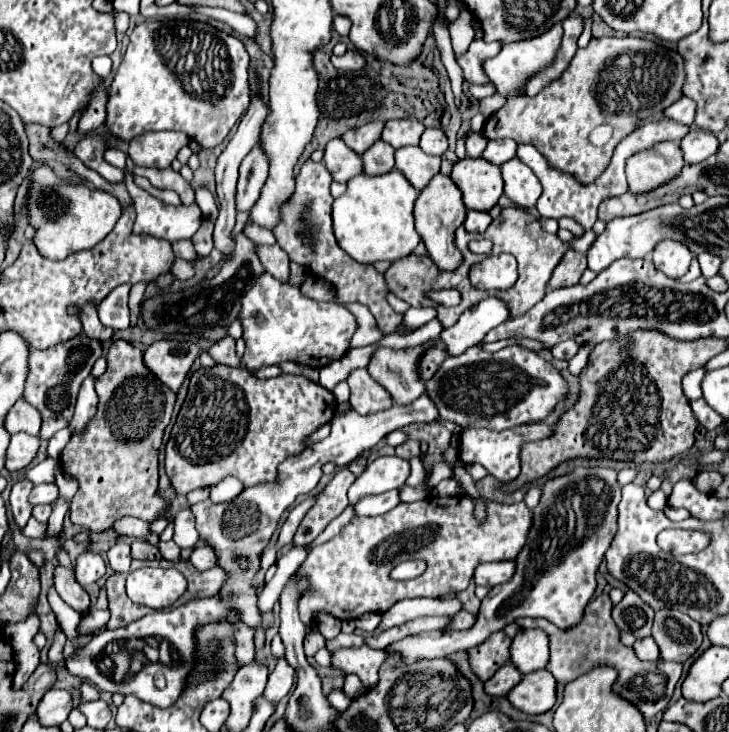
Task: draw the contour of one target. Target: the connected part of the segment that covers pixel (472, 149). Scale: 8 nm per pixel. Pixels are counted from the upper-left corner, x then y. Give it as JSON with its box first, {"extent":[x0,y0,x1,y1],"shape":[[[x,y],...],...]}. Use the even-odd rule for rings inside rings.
{"extent":[465,132,487,158],"shape":[[[471,132],[465,146],[467,146],[467,156],[479,158],[481,152],[485,150],[485,146],[487,146],[487,140],[485,140],[485,136],[481,132]]]}

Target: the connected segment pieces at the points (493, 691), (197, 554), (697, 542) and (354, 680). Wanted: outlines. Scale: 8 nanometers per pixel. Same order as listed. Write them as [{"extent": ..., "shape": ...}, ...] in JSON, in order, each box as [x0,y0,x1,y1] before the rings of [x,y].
[{"extent":[485,662,521,696],"shape":[[[509,662],[503,668],[499,668],[489,682],[485,682],[485,692],[491,696],[505,696],[515,684],[519,684],[521,678],[521,672]]]},{"extent":[189,544,217,570],"shape":[[[201,544],[201,546],[195,546],[189,562],[191,562],[197,570],[209,570],[209,568],[217,566],[217,554],[213,552],[211,546]]]},{"extent":[657,530,709,554],"shape":[[[663,530],[657,536],[657,544],[663,552],[669,554],[693,554],[701,552],[709,544],[709,536],[697,530]]]},{"extent":[343,676,365,698],"shape":[[[345,676],[345,686],[343,686],[343,690],[345,690],[345,694],[347,694],[349,698],[353,698],[353,696],[357,696],[359,692],[363,692],[365,688],[363,688],[363,684],[361,684],[361,680],[359,680],[357,676]]]}]

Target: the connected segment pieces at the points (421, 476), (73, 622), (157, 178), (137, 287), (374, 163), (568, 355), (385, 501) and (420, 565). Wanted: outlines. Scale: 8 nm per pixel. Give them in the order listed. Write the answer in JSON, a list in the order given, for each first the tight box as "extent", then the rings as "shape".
[{"extent":[407,458,427,486],"shape":[[[413,458],[413,460],[411,460],[411,476],[407,478],[407,484],[417,486],[417,484],[419,484],[419,482],[423,482],[425,478],[427,478],[427,474],[425,474],[423,462],[421,462],[419,458]]]},{"extent":[49,588,81,640],"shape":[[[55,588],[49,590],[49,604],[51,604],[51,608],[53,608],[53,612],[55,612],[55,616],[57,616],[59,624],[61,624],[61,628],[63,628],[63,632],[67,634],[67,638],[75,640],[77,638],[77,624],[81,620],[81,614],[77,610],[73,610],[71,606],[67,606],[59,598]]]},{"extent":[133,168,195,204],"shape":[[[133,168],[135,176],[143,176],[147,178],[155,188],[173,188],[179,196],[183,204],[193,204],[195,202],[195,194],[193,188],[189,186],[189,182],[183,180],[183,176],[179,172],[175,172],[173,168]]]},{"extent":[128,282,147,327],"shape":[[[138,282],[131,287],[129,294],[128,306],[130,309],[130,327],[135,327],[138,324],[138,316],[140,313],[140,303],[142,301],[144,292],[147,288],[147,282]]]},{"extent":[361,140,395,176],"shape":[[[377,140],[361,158],[363,158],[363,172],[369,176],[377,174],[387,174],[393,170],[395,160],[393,160],[395,148],[383,140]]]},{"extent":[551,340,579,360],"shape":[[[569,340],[569,342],[561,342],[561,344],[553,346],[551,354],[553,354],[553,358],[557,358],[557,360],[571,360],[571,358],[577,354],[577,350],[579,350],[579,346]]]},{"extent":[355,490,399,516],"shape":[[[389,490],[379,496],[365,496],[355,504],[357,516],[379,516],[393,510],[399,504],[399,490]]]},{"extent":[391,560,427,580],"shape":[[[405,560],[401,564],[397,564],[391,570],[391,578],[393,580],[409,580],[409,578],[417,578],[425,572],[427,562],[425,560]]]}]

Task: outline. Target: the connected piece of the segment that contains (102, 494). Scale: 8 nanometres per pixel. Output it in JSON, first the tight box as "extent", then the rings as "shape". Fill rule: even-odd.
{"extent":[61,340,173,532],"shape":[[[115,340],[107,352],[107,370],[95,380],[95,390],[99,396],[99,406],[95,418],[89,422],[85,434],[71,436],[69,444],[61,452],[61,464],[77,474],[79,492],[73,497],[70,506],[70,519],[74,524],[91,532],[105,531],[123,516],[135,516],[141,520],[155,520],[165,508],[165,502],[157,496],[157,454],[161,446],[163,432],[173,414],[173,396],[167,398],[167,390],[157,384],[157,378],[145,368],[143,352],[129,344],[127,340]],[[157,402],[165,402],[157,408]]]}

